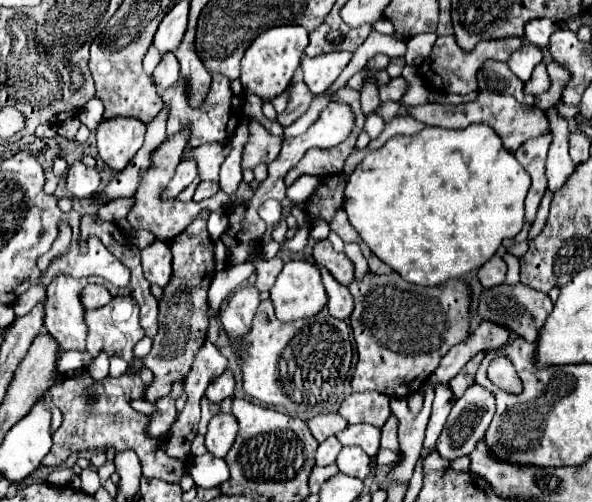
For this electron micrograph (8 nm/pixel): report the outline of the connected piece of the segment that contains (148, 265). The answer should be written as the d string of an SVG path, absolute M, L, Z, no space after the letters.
M159 240L141 252L143 274L149 284L165 288L171 280L171 248Z

